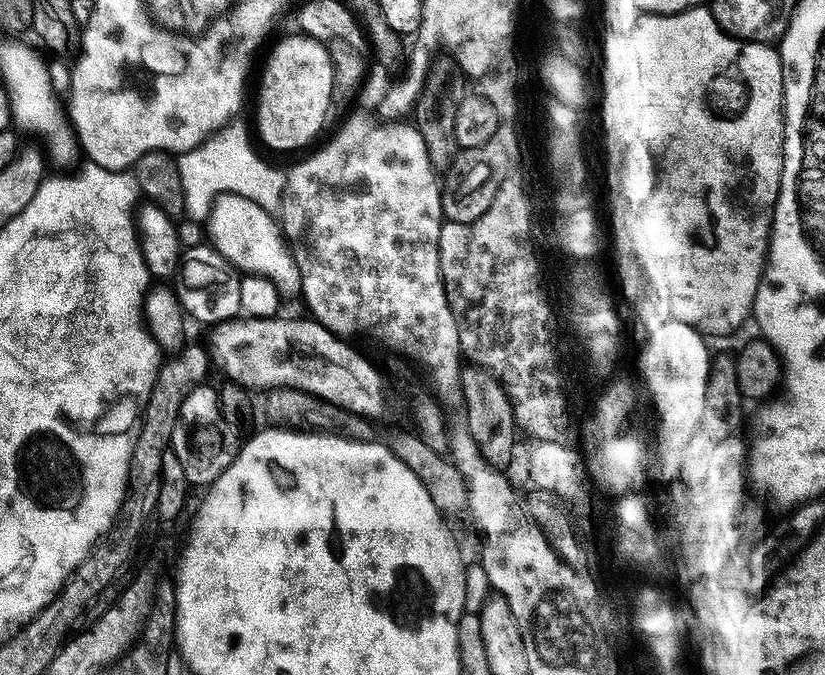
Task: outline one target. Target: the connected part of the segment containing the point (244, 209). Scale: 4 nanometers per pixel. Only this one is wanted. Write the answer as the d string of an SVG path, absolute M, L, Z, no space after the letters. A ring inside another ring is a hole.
M221 194L211 201L206 212L208 236L214 247L220 251L221 261L233 264L244 274L263 276L274 285L277 293L292 292L301 287L302 281L292 258L291 251L286 250L285 241L277 225L264 217L264 212L255 200L241 196Z

